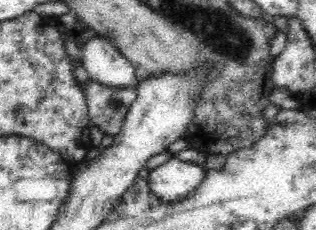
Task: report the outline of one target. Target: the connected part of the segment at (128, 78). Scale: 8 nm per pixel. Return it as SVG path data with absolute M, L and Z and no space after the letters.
M106 35L87 40L81 53L82 66L90 80L111 89L135 86L135 68Z

